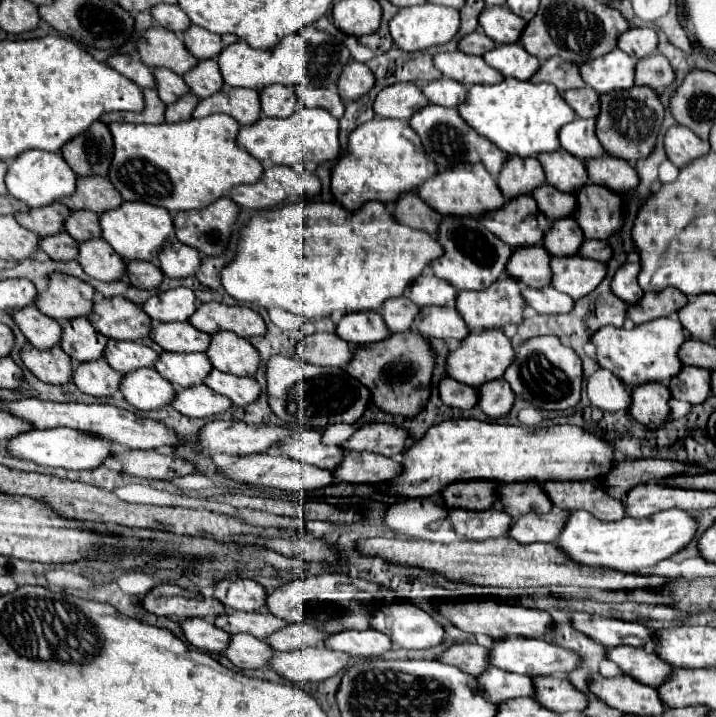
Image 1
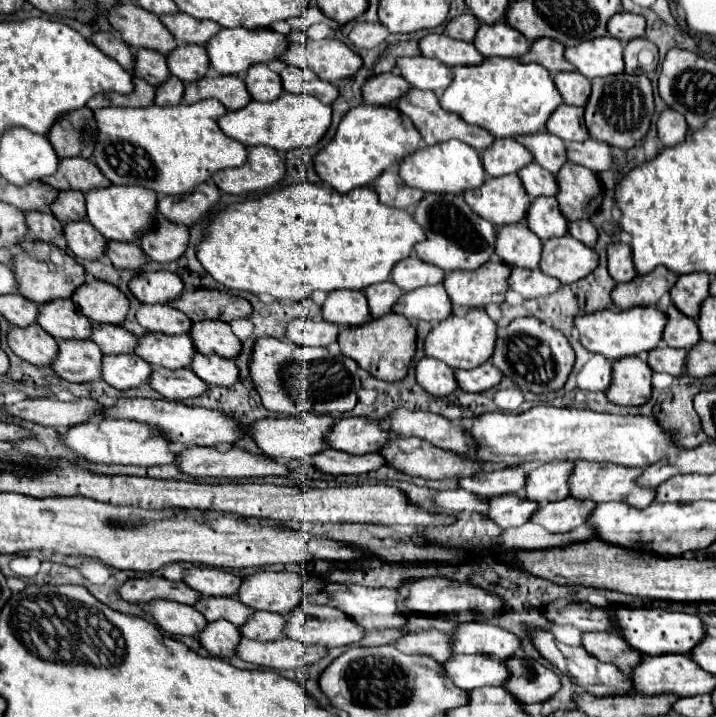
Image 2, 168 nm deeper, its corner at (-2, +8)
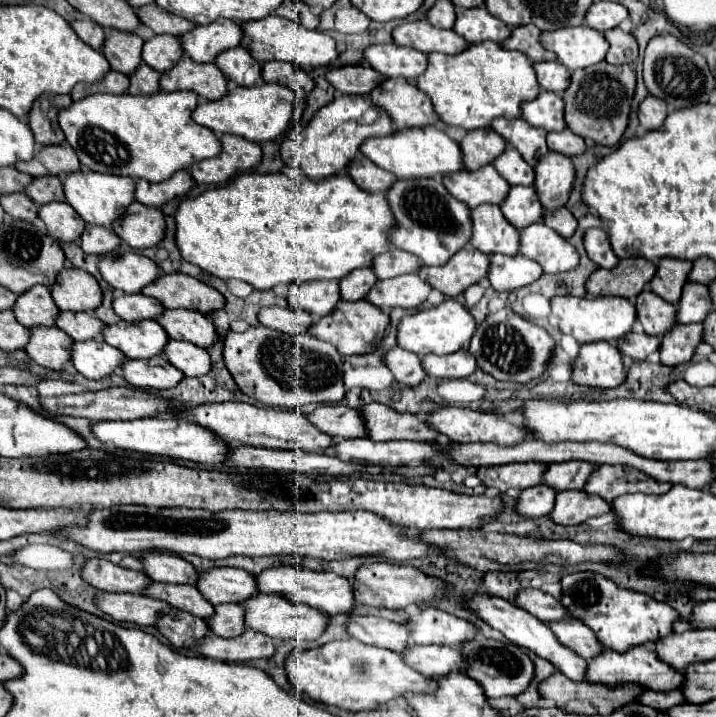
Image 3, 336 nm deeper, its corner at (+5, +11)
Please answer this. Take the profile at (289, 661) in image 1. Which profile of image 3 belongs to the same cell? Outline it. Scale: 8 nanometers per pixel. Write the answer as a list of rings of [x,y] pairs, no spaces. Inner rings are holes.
[[[247,630],[237,638],[221,638],[217,634],[209,634],[201,640],[197,650],[205,658],[221,660],[221,662],[247,662],[259,658],[271,658],[275,654],[275,642],[261,632]]]

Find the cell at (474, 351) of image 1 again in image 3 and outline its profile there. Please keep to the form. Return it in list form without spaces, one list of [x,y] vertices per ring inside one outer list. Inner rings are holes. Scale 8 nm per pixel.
[[[449,298],[437,308],[419,310],[419,312],[403,318],[399,328],[397,328],[399,330],[397,340],[399,340],[401,348],[415,352],[417,356],[425,356],[425,354],[445,356],[445,354],[453,354],[453,352],[461,350],[465,344],[469,344],[475,328],[477,328],[477,324],[475,324],[473,314],[469,310],[465,310],[463,304],[459,304],[457,300]]]

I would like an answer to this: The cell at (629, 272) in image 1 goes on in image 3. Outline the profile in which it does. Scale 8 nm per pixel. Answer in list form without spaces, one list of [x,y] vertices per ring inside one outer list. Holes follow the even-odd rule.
[[[591,228],[585,232],[585,250],[599,268],[615,268],[619,264],[619,258],[609,244],[609,236],[601,228]]]

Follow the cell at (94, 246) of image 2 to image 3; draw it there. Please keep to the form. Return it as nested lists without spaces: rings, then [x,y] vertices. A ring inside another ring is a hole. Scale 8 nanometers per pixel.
[[[51,202],[39,208],[39,218],[45,222],[47,232],[59,242],[77,242],[85,230],[85,220],[65,202]]]

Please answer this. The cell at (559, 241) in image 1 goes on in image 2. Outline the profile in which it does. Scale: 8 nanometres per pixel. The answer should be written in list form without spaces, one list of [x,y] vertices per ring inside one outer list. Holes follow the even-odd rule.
[[[536,197],[532,199],[526,211],[526,225],[534,231],[540,239],[560,237],[568,233],[568,221],[558,209],[554,197]]]

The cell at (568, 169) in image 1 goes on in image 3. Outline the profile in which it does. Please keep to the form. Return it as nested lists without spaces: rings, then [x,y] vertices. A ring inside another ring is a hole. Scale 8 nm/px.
[[[501,118],[493,120],[493,130],[499,132],[509,142],[509,146],[513,146],[531,166],[535,166],[537,160],[545,156],[547,132],[543,128],[535,128],[527,124],[523,118],[517,120]]]

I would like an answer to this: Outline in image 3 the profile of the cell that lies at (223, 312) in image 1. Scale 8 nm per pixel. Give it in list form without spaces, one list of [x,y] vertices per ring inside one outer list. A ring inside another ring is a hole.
[[[163,274],[143,290],[145,296],[157,298],[165,308],[189,308],[211,314],[225,306],[221,294],[187,274]]]

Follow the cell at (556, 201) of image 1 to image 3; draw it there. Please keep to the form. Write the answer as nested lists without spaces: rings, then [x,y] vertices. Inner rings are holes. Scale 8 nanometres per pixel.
[[[507,148],[495,162],[493,166],[497,172],[511,184],[511,186],[533,186],[535,180],[535,168],[525,164],[521,160],[521,154],[517,154],[513,148]]]

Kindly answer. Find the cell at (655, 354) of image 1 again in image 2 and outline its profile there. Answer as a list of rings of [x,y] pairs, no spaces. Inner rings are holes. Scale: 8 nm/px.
[[[654,305],[632,307],[628,311],[604,309],[604,311],[574,317],[574,327],[580,333],[580,343],[588,351],[602,353],[608,359],[620,359],[624,355],[638,355],[642,351],[650,351],[658,347],[660,335],[664,331],[664,323],[666,323],[666,315]]]

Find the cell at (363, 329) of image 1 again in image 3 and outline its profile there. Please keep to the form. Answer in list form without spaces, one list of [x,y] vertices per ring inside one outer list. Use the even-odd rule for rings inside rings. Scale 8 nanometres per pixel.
[[[317,280],[289,286],[289,304],[297,310],[313,314],[315,318],[333,312],[339,300],[341,300],[341,288],[333,280]]]

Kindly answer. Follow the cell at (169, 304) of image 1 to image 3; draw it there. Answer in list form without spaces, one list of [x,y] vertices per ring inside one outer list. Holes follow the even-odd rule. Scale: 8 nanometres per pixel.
[[[133,252],[103,256],[99,262],[99,270],[101,270],[101,276],[117,292],[125,292],[125,294],[141,292],[147,284],[151,284],[161,276],[153,260]]]

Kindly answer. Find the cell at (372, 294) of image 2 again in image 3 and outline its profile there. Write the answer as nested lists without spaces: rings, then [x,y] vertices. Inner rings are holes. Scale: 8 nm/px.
[[[361,268],[355,272],[349,272],[341,282],[341,296],[343,300],[363,300],[369,294],[369,288],[373,288],[373,284],[377,284],[377,276],[373,270],[369,268]]]

